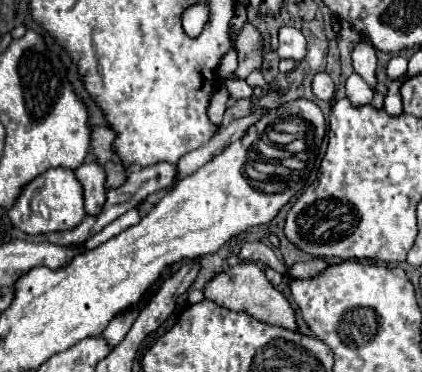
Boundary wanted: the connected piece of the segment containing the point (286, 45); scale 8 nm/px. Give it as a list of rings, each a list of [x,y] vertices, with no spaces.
[[[284,26],[284,28],[280,28],[278,38],[280,38],[280,46],[278,46],[280,58],[302,60],[306,56],[306,38],[300,30]]]

